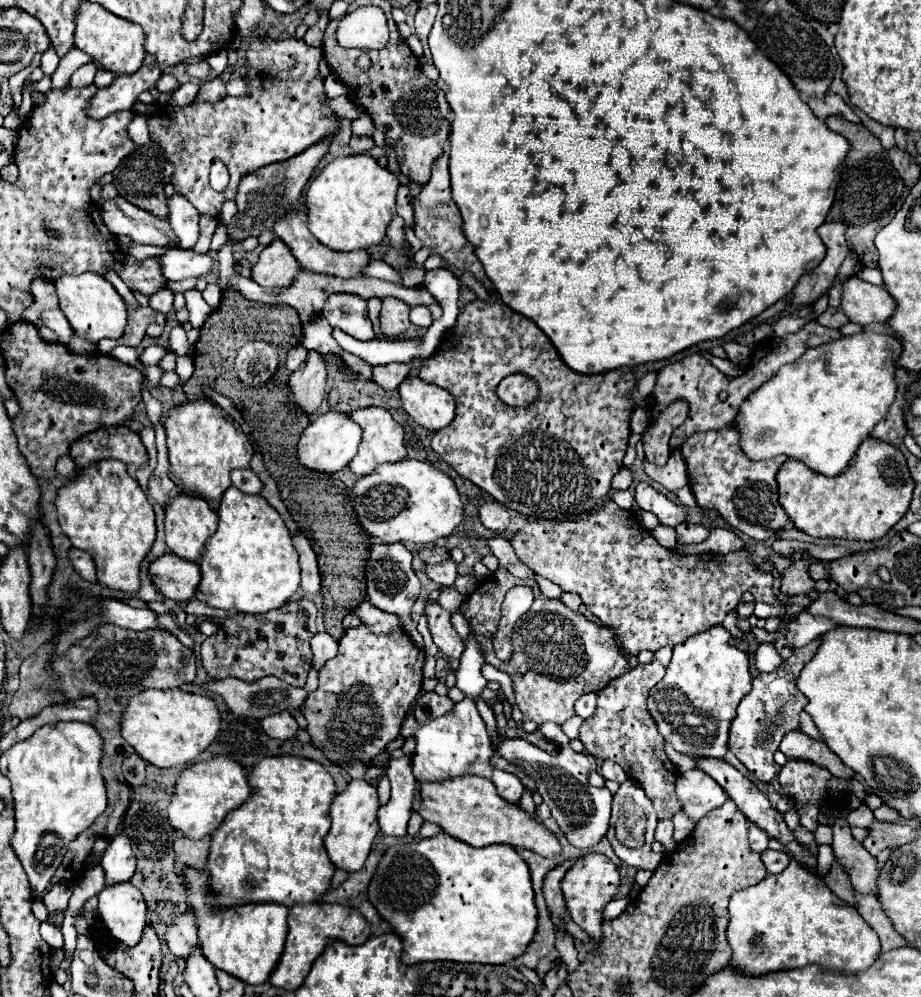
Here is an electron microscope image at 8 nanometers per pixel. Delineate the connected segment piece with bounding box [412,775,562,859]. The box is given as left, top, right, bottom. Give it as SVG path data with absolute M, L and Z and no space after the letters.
M472 775L472 777L454 777L442 783L418 783L412 807L422 815L424 821L440 825L444 833L458 837L472 847L508 843L516 849L530 849L550 859L562 853L562 843L552 831L544 827L544 823L526 813L518 803L502 799L494 783L482 777Z

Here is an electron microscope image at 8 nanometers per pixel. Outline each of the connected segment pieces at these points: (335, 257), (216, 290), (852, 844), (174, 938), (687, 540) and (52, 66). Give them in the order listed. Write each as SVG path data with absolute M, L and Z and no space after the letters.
M288 213L284 219L280 219L274 225L274 233L278 239L282 239L290 249L292 255L298 259L298 263L312 271L312 273L324 273L324 275L332 275L332 277L342 277L342 279L350 279L350 277L362 277L364 269L370 263L370 255L368 251L356 251L356 253L332 253L332 249L324 249L324 245L320 245L320 241L316 241L316 237L312 237L310 229L308 229L308 217L306 213Z
M210 283L210 285L202 291L202 297L206 299L206 303L208 303L210 307L220 305L220 287L218 287L216 283Z
M842 817L836 819L832 829L834 829L834 841L832 841L834 855L850 873L850 881L854 889L862 895L868 895L868 893L878 895L880 867L876 857L872 857L858 841L852 839L850 825L846 819Z
M188 911L172 921L172 925L166 929L166 943L178 959L186 961L196 949L200 949L198 935L196 935L196 921L194 913Z
M680 523L676 527L678 533L678 543L680 545L690 545L690 543L702 543L708 539L710 531L702 525L692 525L692 523Z
M50 45L50 47L44 51L44 55L42 55L40 67L44 69L46 75L52 75L52 73L56 71L56 67L58 67L58 61L60 61L60 57L56 55L56 49Z

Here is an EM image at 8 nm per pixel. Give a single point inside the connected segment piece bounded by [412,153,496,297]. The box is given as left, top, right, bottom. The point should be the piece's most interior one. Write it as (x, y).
(438, 225)

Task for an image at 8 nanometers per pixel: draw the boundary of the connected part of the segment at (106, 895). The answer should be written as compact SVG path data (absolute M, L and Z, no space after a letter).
M130 881L104 885L98 893L98 911L118 941L124 941L124 945L136 945L140 941L142 929L148 923L146 901Z

